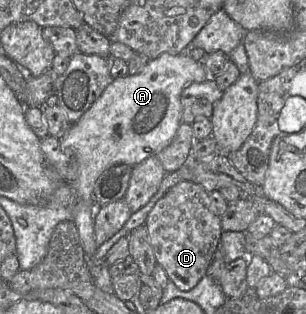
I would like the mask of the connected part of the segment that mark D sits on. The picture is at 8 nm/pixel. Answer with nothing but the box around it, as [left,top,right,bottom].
[145,181,223,291]

